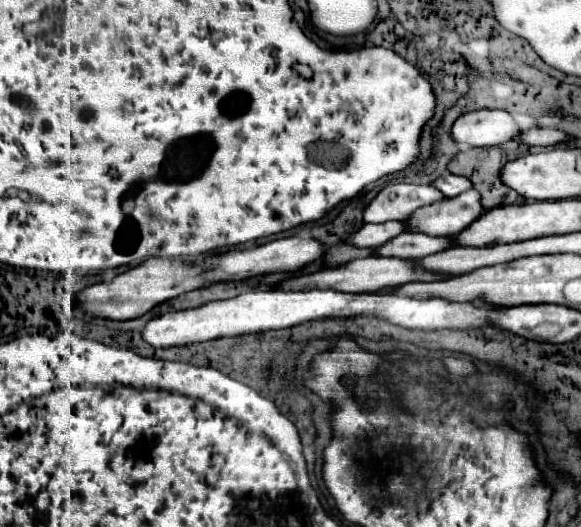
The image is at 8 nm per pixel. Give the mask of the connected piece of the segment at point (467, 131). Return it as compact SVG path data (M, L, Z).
M472 110L452 124L452 140L462 148L498 146L514 140L520 126L504 110Z

